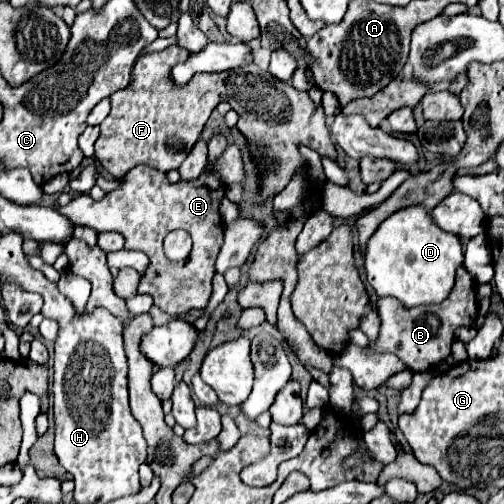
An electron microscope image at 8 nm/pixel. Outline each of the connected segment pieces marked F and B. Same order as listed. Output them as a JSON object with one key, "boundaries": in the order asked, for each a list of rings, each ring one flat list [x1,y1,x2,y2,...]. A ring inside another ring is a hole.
{"boundaries":[[[180,46,142,54,134,64,132,82,110,96,112,110,100,124,100,138,94,144,94,156,114,178,122,178,138,164,152,166,160,172,178,168,200,138,210,112,222,101,240,112,238,128,250,140,252,156,260,168,266,170,260,200,278,194,290,182,294,170,304,166,302,156,298,156,298,144,306,144,324,156,336,158,336,148,322,106,314,104,306,92,298,92,292,84,280,82,256,64,234,68,234,72,198,72,188,84,174,86,170,76,172,66,186,62,188,58,190,52]],[[458,268,456,286,446,302,432,306,414,306,406,308,394,298,378,300,378,314,382,320,380,336,374,344,368,346,370,352,386,352,398,356,410,370,426,372,428,368,440,364,450,356,452,342,456,340,454,332,460,326,474,326,478,318,478,298,476,298,476,282,466,272,466,268]]]}

